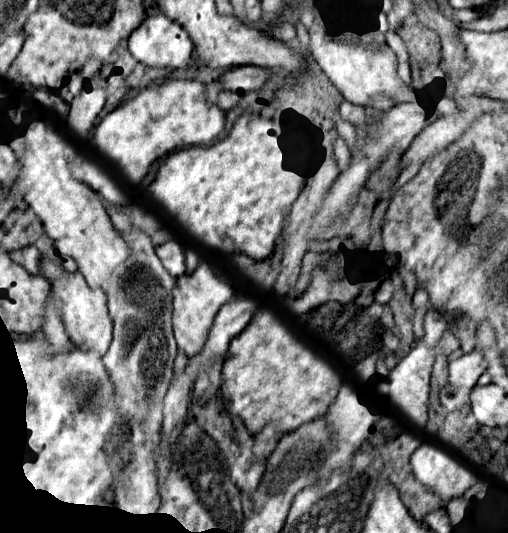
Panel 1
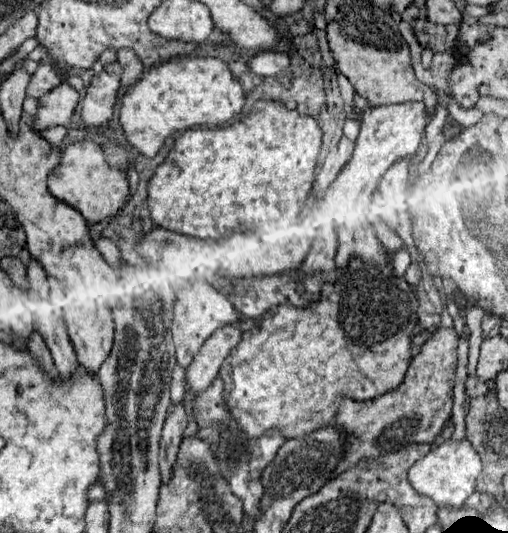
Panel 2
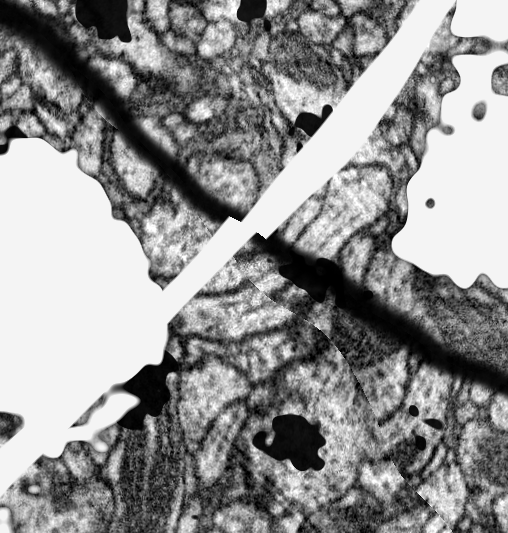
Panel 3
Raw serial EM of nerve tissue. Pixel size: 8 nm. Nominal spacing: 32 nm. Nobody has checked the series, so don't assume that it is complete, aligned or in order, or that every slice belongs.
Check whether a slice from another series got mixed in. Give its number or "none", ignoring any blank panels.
none

